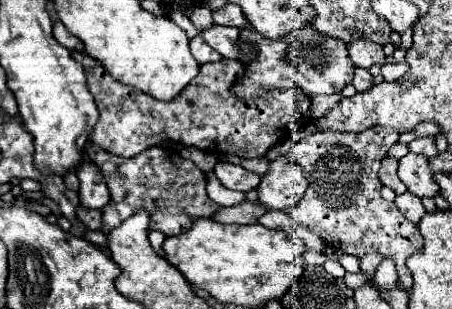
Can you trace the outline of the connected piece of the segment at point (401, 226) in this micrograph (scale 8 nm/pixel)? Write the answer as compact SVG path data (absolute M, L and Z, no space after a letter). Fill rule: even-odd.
M371 127L371 131L361 131L359 135L351 133L333 133L333 143L347 143L351 151L347 153L345 163L345 149L327 149L331 147L331 133L311 133L294 143L287 155L295 163L301 163L309 181L309 189L303 199L287 209L287 213L303 227L317 233L325 243L339 249L341 253L349 253L361 257L365 253L377 251L385 259L393 259L399 283L409 289L413 279L405 265L405 259L423 247L423 237L415 223L411 223L395 203L381 199L381 181L377 177L379 163L387 155L389 147L397 143L399 133L391 131L389 127ZM367 163L377 163L375 167L367 167Z

